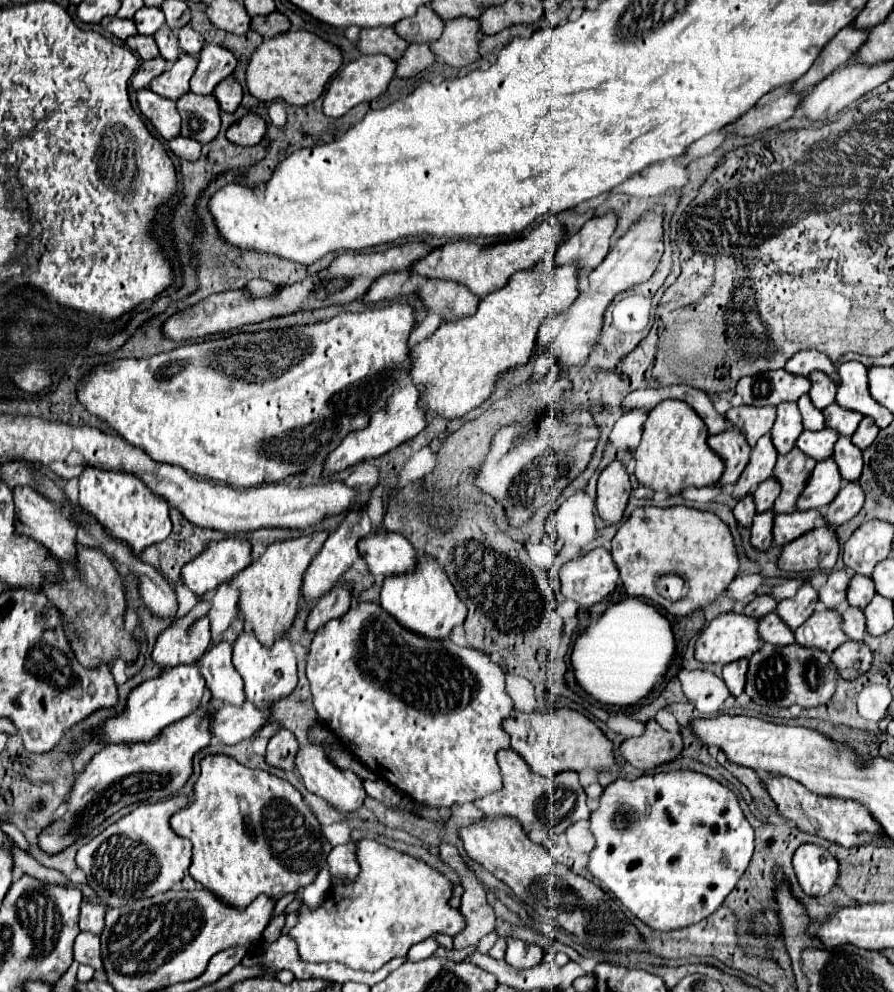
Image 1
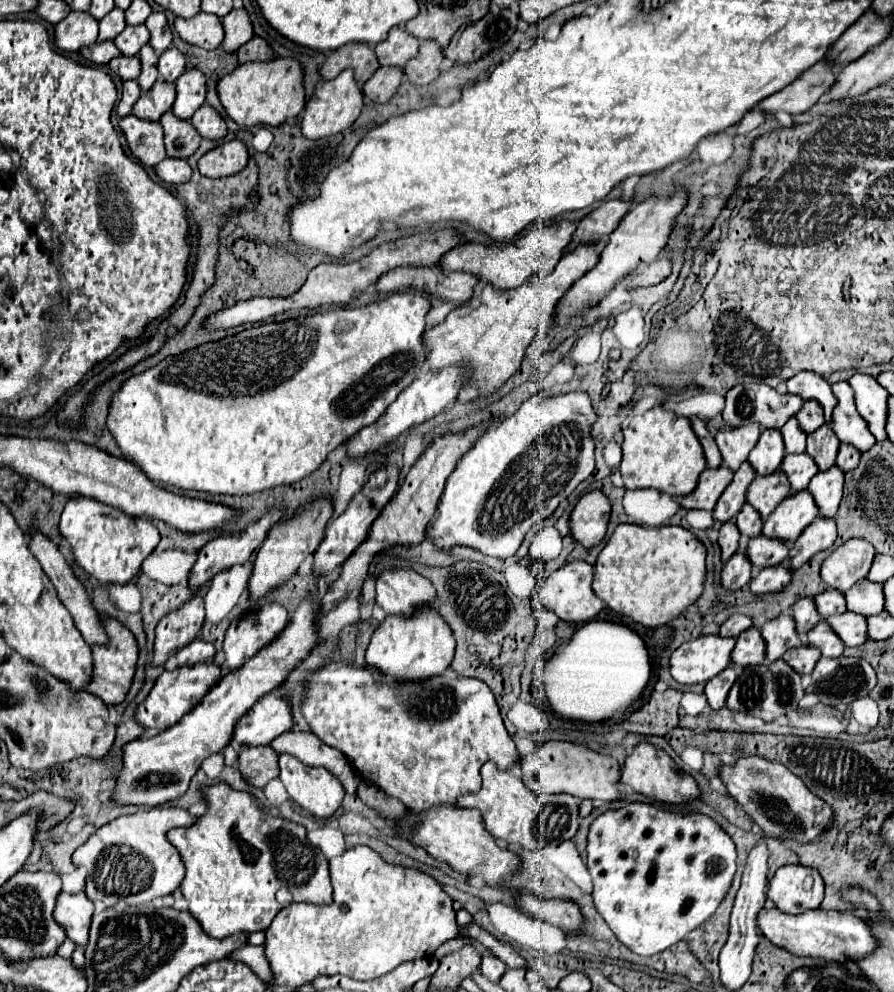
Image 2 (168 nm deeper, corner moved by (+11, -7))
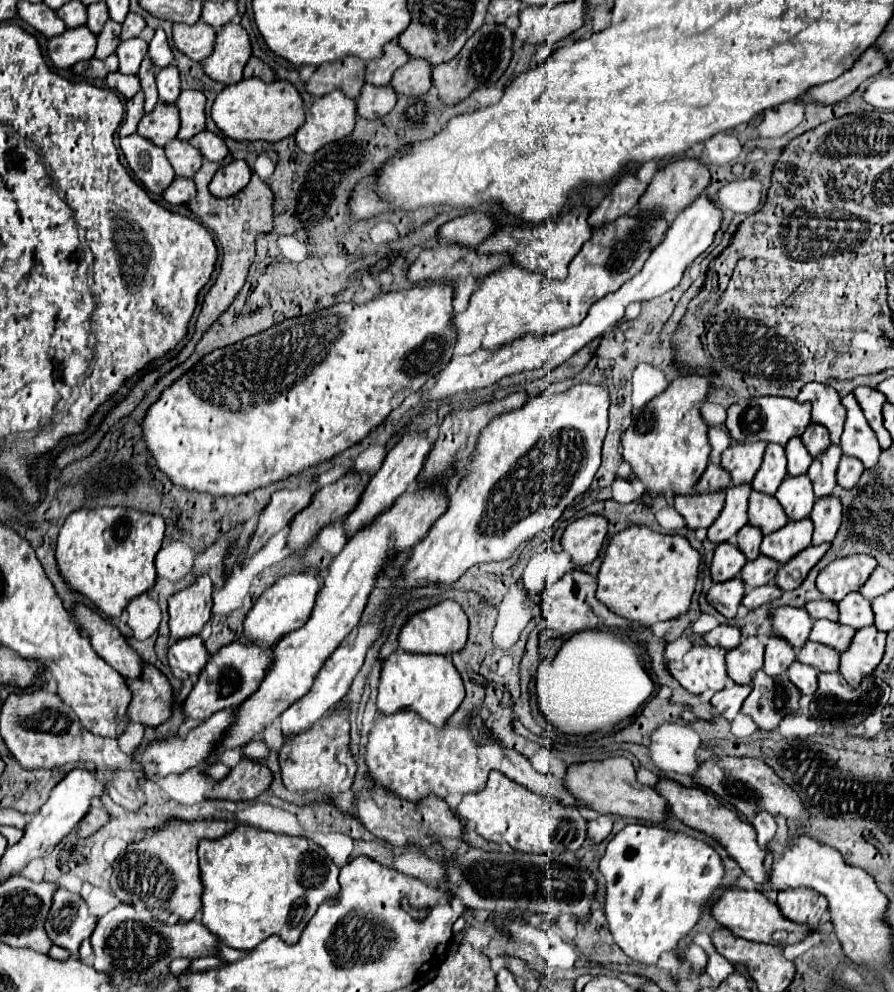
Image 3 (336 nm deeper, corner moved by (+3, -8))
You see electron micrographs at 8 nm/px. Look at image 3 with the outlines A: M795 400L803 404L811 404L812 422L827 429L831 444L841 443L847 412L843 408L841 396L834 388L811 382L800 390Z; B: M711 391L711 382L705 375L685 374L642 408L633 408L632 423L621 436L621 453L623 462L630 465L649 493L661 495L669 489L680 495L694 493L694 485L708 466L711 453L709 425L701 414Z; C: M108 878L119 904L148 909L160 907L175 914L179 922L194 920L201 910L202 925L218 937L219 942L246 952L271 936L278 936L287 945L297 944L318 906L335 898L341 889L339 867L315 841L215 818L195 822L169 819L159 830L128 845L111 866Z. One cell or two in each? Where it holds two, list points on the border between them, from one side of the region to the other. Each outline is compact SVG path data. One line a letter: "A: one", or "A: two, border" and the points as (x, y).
A: one
B: one
C: two, border (237, 822), (229, 832), (217, 838), (203, 838), (197, 845), (202, 884), (201, 910)

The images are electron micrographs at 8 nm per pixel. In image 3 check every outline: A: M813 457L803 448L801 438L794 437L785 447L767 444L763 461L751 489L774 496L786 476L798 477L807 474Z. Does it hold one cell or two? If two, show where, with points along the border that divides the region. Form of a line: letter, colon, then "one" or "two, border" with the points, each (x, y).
A: two, border (785, 447), (785, 473), (787, 475)

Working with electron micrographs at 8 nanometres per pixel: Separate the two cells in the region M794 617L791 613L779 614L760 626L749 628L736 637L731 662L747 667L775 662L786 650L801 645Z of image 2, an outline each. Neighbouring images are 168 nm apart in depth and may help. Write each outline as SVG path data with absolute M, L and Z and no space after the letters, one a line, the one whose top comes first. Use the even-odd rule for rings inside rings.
M791 613L779 614L770 621L760 624L760 633L766 642L766 662L775 662L782 658L786 650L801 645L794 617Z
M760 626L749 628L736 637L731 662L743 667L766 662L766 642L760 633Z

